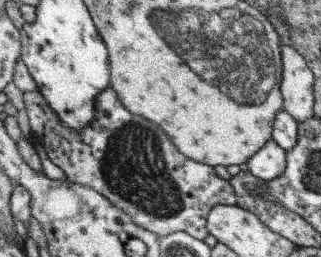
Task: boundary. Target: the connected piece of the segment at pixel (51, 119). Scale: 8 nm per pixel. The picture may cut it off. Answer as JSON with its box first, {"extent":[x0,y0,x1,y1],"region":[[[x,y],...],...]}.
{"extent":[22,88,238,240],"region":[[[107,88],[96,100],[97,116],[86,131],[71,132],[63,126],[63,121],[50,107],[47,99],[39,90],[22,92],[22,101],[30,120],[33,138],[38,147],[42,147],[49,159],[61,168],[71,183],[86,185],[97,189],[114,205],[134,217],[135,224],[161,236],[174,232],[188,232],[199,240],[205,240],[210,234],[208,216],[214,206],[237,205],[238,197],[229,181],[215,174],[213,165],[192,160],[177,150],[169,136],[153,122],[143,120],[143,116],[131,114],[117,98],[117,92]]]}

